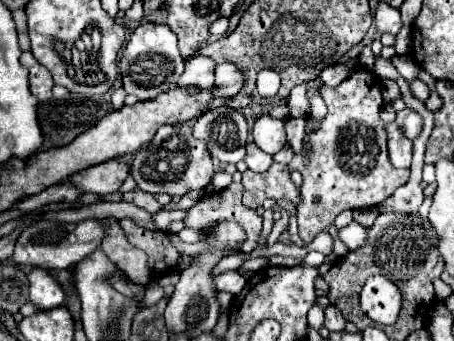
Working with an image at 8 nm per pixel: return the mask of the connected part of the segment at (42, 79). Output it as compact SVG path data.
M23 52L21 54L21 64L29 70L29 84L31 84L31 94L39 100L45 102L51 98L51 88L53 88L53 80L51 74L47 72L47 68L43 68L35 56L31 52Z

